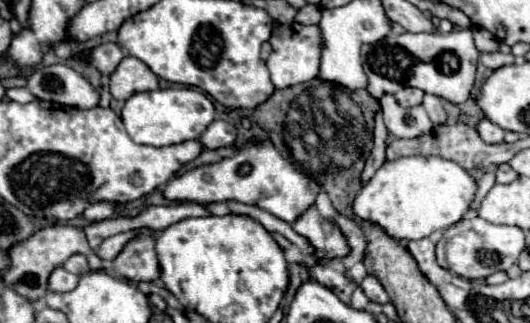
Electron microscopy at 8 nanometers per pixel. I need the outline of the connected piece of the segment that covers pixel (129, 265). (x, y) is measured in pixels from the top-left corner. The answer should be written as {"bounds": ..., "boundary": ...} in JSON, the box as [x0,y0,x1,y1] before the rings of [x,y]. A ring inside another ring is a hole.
{"bounds":[112,236,160,282],"boundary":[[[138,236],[134,238],[114,260],[112,268],[118,278],[130,282],[154,282],[160,276],[158,258],[154,252],[154,238]]]}

